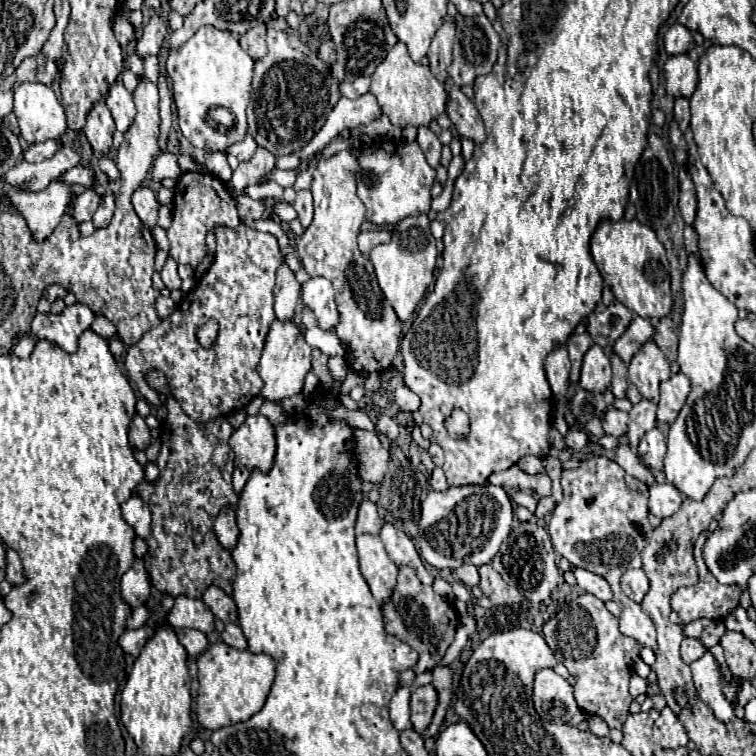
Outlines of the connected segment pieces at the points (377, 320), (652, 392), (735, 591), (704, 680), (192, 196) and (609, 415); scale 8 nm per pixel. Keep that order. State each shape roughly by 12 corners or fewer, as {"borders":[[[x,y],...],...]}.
{"borders":[[[355,152],[319,160],[295,248],[333,282],[359,374],[393,364],[401,320],[357,248]],[[653,340],[629,362],[629,380],[647,400],[659,400],[670,363]],[[695,542],[699,582],[679,588],[671,608],[683,624],[697,618],[723,620],[737,608],[743,588],[723,586],[707,570]],[[713,654],[691,662],[693,684],[717,720],[731,722]],[[185,172],[175,186],[169,256],[195,268],[205,234],[235,228],[237,202],[219,178]],[[609,408],[603,418],[605,434],[627,434],[629,414]]]}

